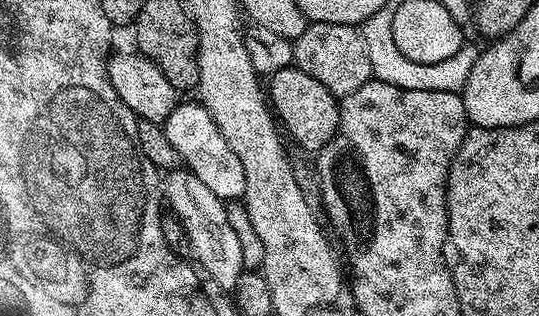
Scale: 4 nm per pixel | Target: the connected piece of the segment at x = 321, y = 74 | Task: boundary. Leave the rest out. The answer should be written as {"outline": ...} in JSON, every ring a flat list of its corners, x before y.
{"outline":[[310,23,309,28,293,43,293,63,303,69,303,73,311,73,311,77,315,77,321,85,327,85,331,94,338,97,355,93,355,89,373,78,367,41,354,25]]}

